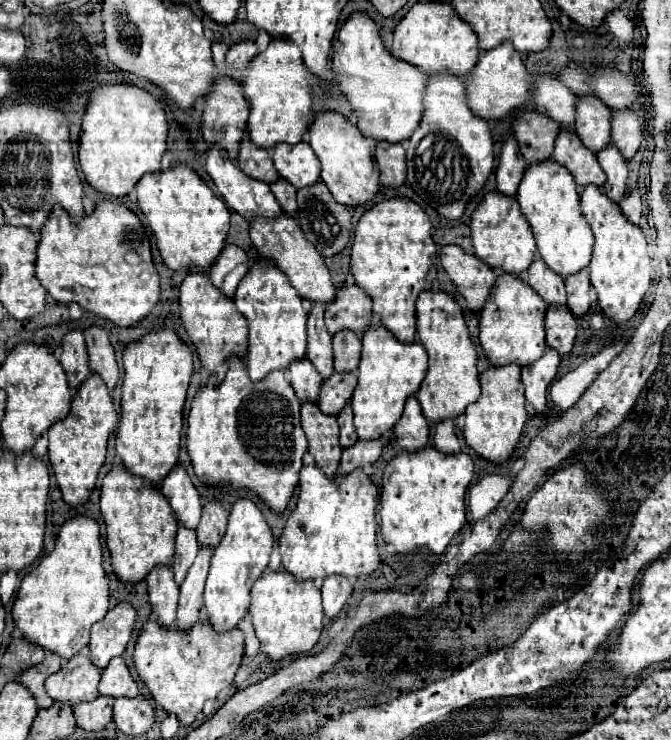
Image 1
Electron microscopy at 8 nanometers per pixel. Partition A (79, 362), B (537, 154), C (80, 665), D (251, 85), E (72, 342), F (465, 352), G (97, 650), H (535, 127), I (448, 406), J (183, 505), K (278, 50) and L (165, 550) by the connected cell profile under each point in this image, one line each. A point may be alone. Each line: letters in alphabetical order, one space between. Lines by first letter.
A E
B H
C
D K
F I
G
J
L

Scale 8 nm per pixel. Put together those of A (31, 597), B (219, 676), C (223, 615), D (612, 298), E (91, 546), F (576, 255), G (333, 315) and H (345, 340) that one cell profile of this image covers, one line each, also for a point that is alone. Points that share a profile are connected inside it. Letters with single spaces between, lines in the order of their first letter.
A E
B
C
D
F
G
H

